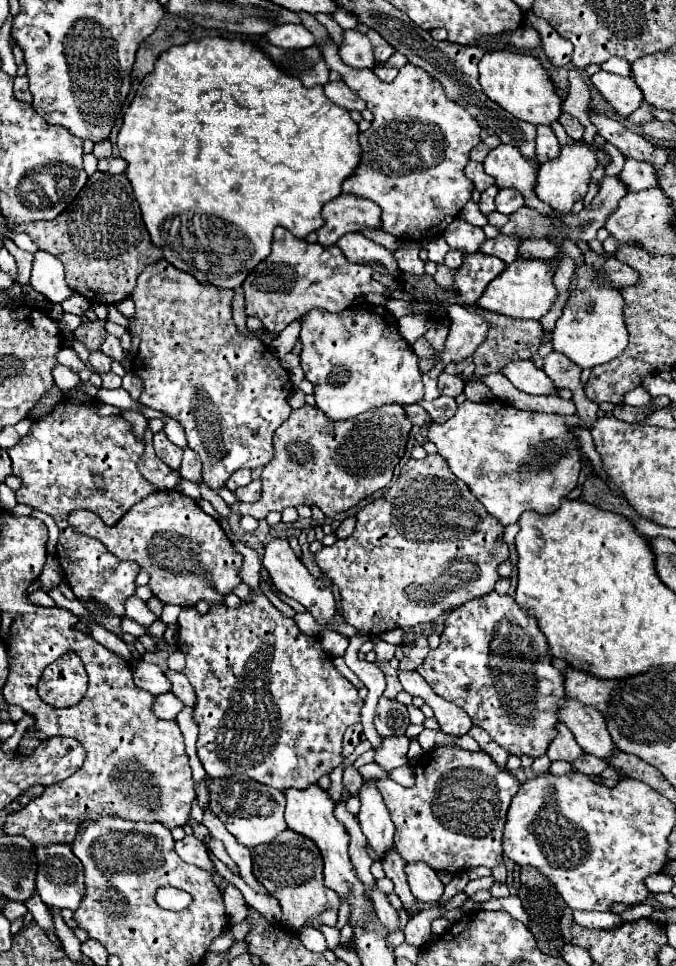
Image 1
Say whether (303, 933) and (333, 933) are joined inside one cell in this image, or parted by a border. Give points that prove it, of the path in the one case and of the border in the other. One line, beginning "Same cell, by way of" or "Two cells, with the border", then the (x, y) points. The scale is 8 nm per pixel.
Two cells, with the border (320, 929), (320, 932), (322, 932), (324, 938), (326, 939), (328, 949)

